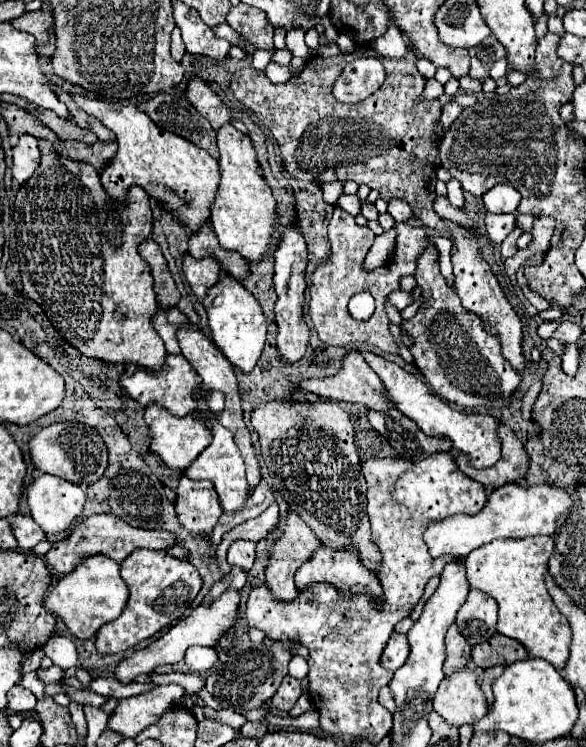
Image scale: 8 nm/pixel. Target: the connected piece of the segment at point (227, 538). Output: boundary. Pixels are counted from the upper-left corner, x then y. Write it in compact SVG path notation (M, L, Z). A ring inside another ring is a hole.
M273 502L261 516L257 516L253 520L247 520L243 524L235 526L233 530L229 530L223 536L221 544L217 546L217 562L219 562L219 568L221 568L223 576L231 570L231 566L225 560L225 554L227 554L227 548L233 544L233 540L239 540L239 538L251 540L251 542L265 540L277 528L277 524L279 524L279 506L277 506L277 502Z

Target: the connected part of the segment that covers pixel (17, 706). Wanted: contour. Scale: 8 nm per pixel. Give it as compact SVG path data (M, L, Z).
M15 686L11 688L11 692L7 692L7 710L9 712L31 712L35 708L37 698L25 690L23 686Z

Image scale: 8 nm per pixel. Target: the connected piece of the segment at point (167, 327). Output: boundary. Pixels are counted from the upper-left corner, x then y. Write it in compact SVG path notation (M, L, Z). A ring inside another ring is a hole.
M171 308L171 312L159 310L153 316L153 326L161 336L161 340L165 342L165 348L169 354L181 354L181 348L177 344L177 332L181 326L187 326L187 324L191 324L189 318L177 308Z

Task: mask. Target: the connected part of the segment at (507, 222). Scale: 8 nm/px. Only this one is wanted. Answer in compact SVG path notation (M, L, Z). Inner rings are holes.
M491 212L485 214L485 230L493 242L501 244L513 228L515 228L515 214L491 214Z

